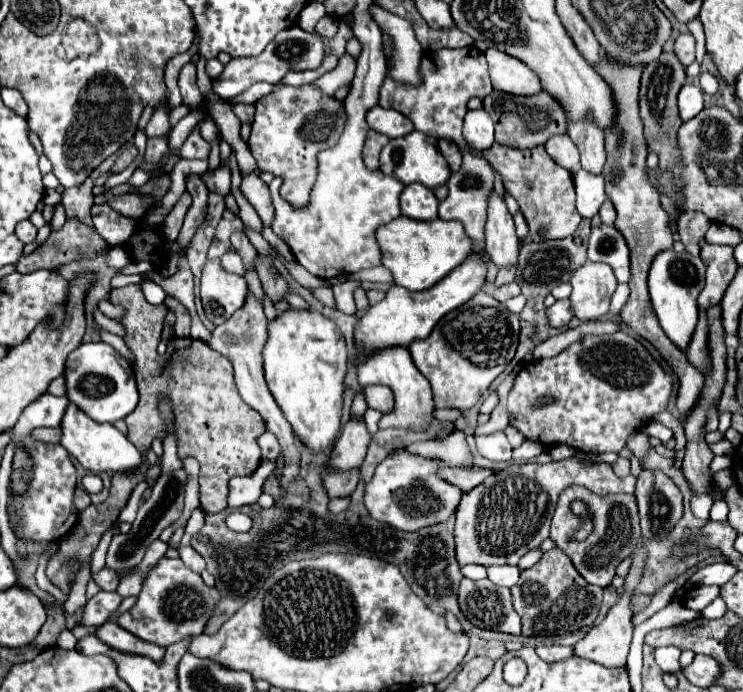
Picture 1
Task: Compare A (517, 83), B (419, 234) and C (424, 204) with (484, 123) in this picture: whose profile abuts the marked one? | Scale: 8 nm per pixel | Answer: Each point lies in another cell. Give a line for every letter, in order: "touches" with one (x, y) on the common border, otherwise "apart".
A: apart
B: apart
C: apart

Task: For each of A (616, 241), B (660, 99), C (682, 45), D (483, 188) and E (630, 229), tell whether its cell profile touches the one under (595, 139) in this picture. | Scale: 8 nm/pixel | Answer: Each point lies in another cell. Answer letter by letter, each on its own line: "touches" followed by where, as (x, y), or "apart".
A: apart
B: apart
C: apart
D: apart
E: touches (605, 153)

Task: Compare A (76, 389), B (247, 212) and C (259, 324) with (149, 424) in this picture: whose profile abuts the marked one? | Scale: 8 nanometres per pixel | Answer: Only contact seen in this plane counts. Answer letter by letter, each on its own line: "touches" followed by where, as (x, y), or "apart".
A: touches (137, 392)
B: apart
C: touches (236, 384)

